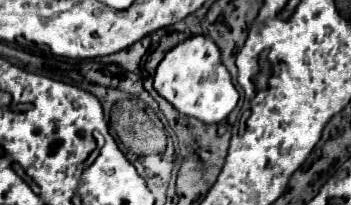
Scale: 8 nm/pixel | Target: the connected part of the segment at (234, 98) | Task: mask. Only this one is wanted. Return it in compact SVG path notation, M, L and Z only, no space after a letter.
M204 35L190 37L166 53L156 69L154 89L182 115L200 119L206 125L226 121L238 105L238 91L232 85L228 69L220 61L220 51L216 43Z

